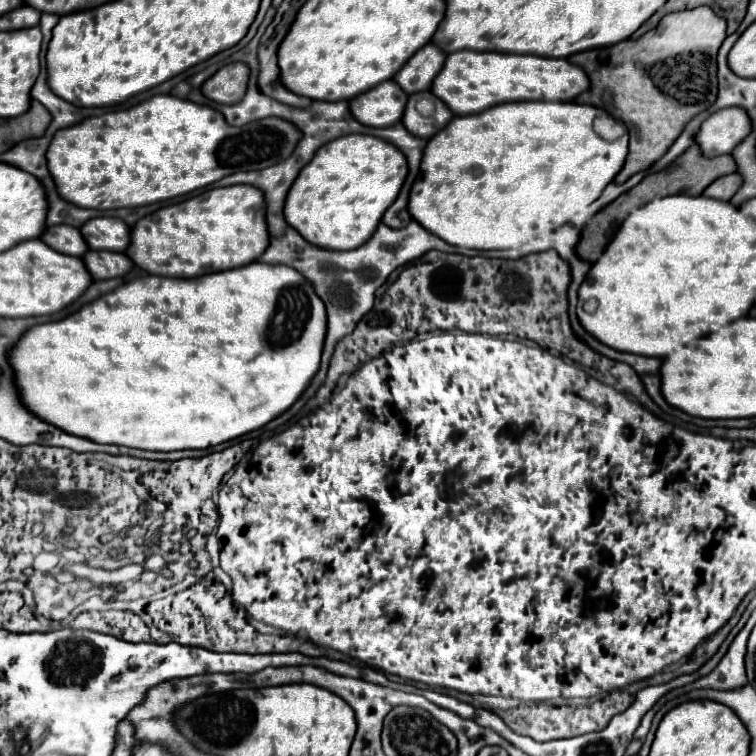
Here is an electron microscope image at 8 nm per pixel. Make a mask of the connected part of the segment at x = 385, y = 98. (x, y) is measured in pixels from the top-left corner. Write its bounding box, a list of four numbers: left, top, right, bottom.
[349,80,407,128]

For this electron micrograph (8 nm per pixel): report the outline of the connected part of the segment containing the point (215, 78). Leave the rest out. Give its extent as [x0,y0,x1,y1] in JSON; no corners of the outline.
[203,62,249,104]

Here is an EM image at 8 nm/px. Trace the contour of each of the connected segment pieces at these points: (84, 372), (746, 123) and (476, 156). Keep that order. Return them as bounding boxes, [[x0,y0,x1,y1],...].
[[11,262,327,452],[697,108,751,158],[409,100,629,250]]

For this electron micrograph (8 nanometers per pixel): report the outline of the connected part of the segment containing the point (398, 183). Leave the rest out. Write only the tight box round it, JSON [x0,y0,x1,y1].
[285,134,407,250]

